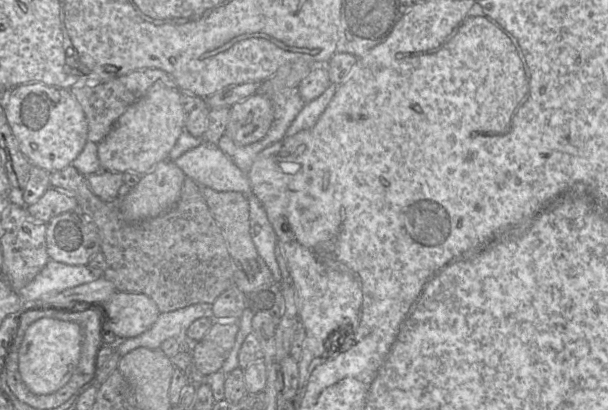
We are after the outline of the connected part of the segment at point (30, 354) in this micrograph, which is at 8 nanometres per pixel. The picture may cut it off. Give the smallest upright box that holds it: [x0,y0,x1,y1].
[18,318,82,394]

